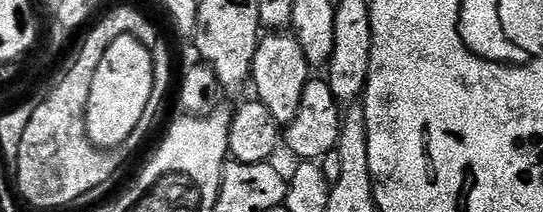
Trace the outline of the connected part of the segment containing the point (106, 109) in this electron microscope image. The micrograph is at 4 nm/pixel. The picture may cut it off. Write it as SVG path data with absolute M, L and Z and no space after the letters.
M132 34L117 36L117 40L109 44L105 56L101 56L101 64L97 64L97 76L93 76L93 88L89 88L87 135L91 143L108 152L122 147L123 142L132 136L149 105L153 84L152 47Z

